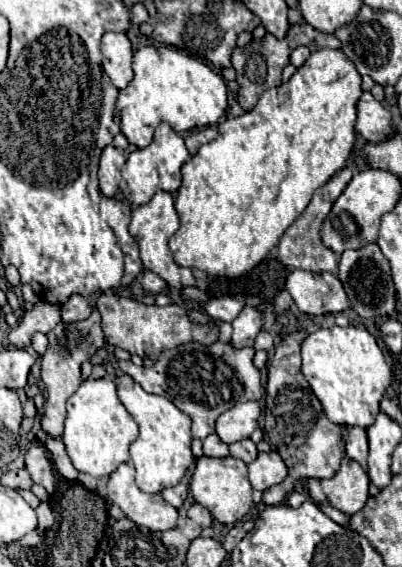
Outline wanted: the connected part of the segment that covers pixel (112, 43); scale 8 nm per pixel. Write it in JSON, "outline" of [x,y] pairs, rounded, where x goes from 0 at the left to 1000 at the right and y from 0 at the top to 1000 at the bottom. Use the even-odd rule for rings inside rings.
{"outline":[[[261,58],[251,69],[256,122],[291,157],[311,157],[331,139],[331,83],[311,58]]]}

